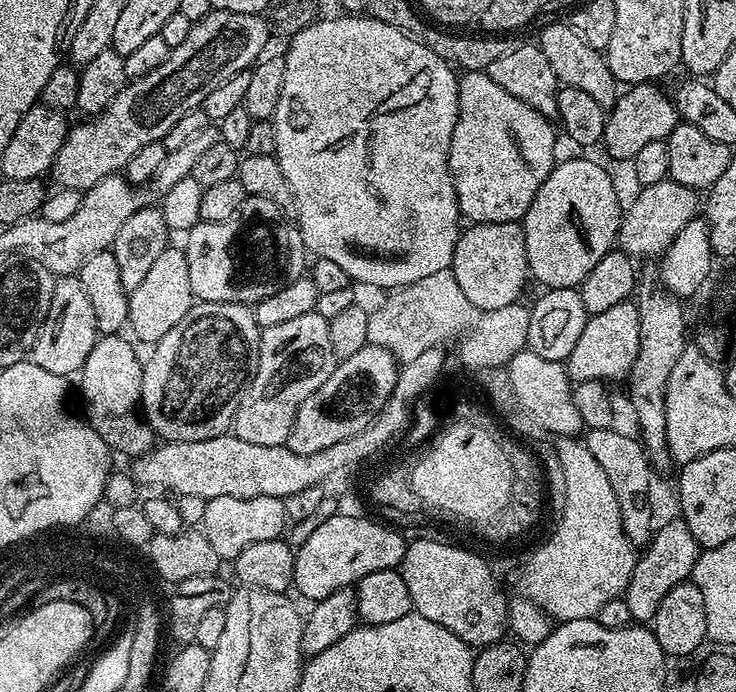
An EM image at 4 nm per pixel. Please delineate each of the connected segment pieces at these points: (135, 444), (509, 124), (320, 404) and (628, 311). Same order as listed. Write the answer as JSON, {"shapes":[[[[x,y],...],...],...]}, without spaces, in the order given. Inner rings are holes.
{"shapes":[[[[120,334],[101,335],[80,369],[78,381],[80,380],[80,396],[84,399],[83,415],[87,424],[98,434],[98,438],[102,438],[102,442],[108,444],[113,453],[121,452],[127,458],[135,458],[146,456],[152,451],[154,433],[138,415],[138,404],[134,399],[134,386],[139,385],[144,376],[142,360],[141,357],[136,357],[136,352],[132,349],[133,341],[123,340],[124,338]]],[[[464,74],[458,80],[458,118],[454,126],[454,134],[450,142],[450,154],[448,155],[448,169],[452,175],[452,185],[456,191],[458,198],[458,206],[460,207],[461,217],[465,221],[473,224],[489,224],[490,222],[520,222],[530,210],[530,202],[534,202],[534,194],[538,194],[538,186],[542,186],[542,182],[546,182],[546,178],[550,174],[550,170],[556,167],[558,163],[558,155],[556,156],[556,132],[552,129],[553,121],[549,117],[543,116],[538,110],[534,110],[530,106],[526,106],[526,102],[522,102],[518,98],[514,98],[514,94],[506,94],[506,90],[502,90],[502,86],[498,86],[498,82],[494,82],[487,74]]],[[[368,343],[358,350],[358,354],[340,360],[334,374],[330,374],[330,378],[326,378],[326,382],[322,382],[306,402],[302,402],[286,447],[294,450],[294,454],[318,454],[318,450],[326,450],[326,446],[334,446],[334,442],[358,434],[358,430],[365,428],[390,398],[397,371],[397,360],[377,344]]],[[[631,299],[618,302],[618,306],[611,310],[602,310],[602,314],[589,316],[578,343],[566,361],[569,380],[576,384],[587,380],[623,381],[634,366],[634,358],[638,358],[639,341],[640,312]]]]}

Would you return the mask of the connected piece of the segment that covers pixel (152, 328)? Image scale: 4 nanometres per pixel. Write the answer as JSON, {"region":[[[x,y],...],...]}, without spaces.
{"region":[[[170,246],[162,250],[154,262],[154,267],[146,274],[146,279],[138,285],[138,290],[128,293],[128,323],[127,327],[132,328],[131,335],[137,341],[155,346],[186,314],[192,309],[194,297],[190,286],[190,266],[186,262],[186,254],[183,247]]]}

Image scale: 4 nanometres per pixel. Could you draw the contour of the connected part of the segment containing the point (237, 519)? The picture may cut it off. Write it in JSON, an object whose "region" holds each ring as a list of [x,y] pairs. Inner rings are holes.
{"region":[[[269,496],[258,498],[214,498],[203,505],[204,524],[202,531],[206,538],[210,538],[210,546],[220,555],[221,561],[235,561],[246,546],[254,546],[254,542],[278,540],[285,535],[286,517],[284,515],[284,501]]]}

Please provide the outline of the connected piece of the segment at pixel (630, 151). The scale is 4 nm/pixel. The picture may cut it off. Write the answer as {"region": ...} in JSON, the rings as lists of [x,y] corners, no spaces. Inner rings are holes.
{"region":[[[656,82],[646,84],[634,84],[625,87],[617,95],[614,106],[607,109],[608,121],[602,141],[602,148],[605,148],[616,160],[631,161],[642,146],[650,142],[668,140],[676,129],[678,117],[675,105],[671,97],[668,97],[660,90],[661,85]]]}

